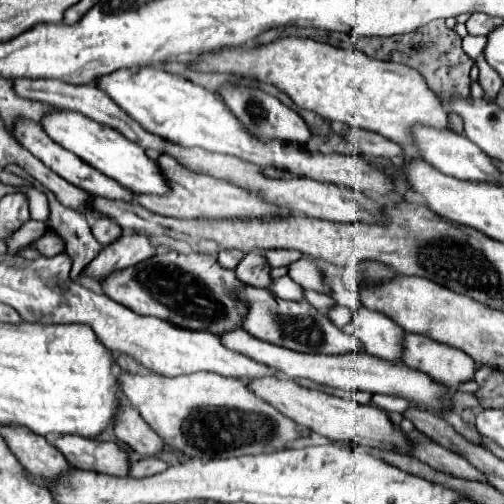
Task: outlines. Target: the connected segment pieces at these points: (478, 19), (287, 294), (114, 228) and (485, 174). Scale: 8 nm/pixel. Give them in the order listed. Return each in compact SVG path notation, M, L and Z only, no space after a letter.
M471 14L471 18L465 22L469 34L481 34L481 36L487 36L493 28L501 24L503 24L503 18L495 18L489 14Z
M289 276L283 278L275 278L267 290L283 300L303 300L303 288L299 284L295 284Z
M97 218L93 222L93 236L99 240L101 246L109 246L111 242L115 242L119 236L123 234L121 226L115 220L109 218Z
M415 126L413 136L415 136L415 146L421 150L425 162L435 166L443 174L449 174L449 176L459 178L459 180L491 182L491 184L497 182L499 176L503 176L503 172L495 166L493 158L489 154L481 152L481 148L477 148L477 144L473 144L463 134L455 134L455 132L447 132L447 130L435 130L435 128L427 128L427 126Z

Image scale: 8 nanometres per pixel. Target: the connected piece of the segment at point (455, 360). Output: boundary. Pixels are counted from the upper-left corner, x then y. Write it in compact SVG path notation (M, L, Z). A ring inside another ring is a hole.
M405 334L405 356L401 356L401 362L429 374L449 388L455 388L475 374L471 356L421 334Z

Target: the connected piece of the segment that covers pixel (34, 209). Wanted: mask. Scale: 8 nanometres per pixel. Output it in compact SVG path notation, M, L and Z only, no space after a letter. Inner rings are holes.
M23 188L23 190L27 192L27 198L29 198L31 218L47 224L47 220L49 220L49 202L47 202L47 196L43 192L39 192L37 188Z

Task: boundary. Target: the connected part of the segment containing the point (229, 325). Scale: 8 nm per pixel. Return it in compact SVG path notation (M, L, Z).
M199 252L155 254L153 258L111 274L103 284L103 292L123 306L143 316L155 316L187 330L207 330L211 334L225 334L243 326L249 304L239 290L243 284L233 270L217 264L215 256Z

